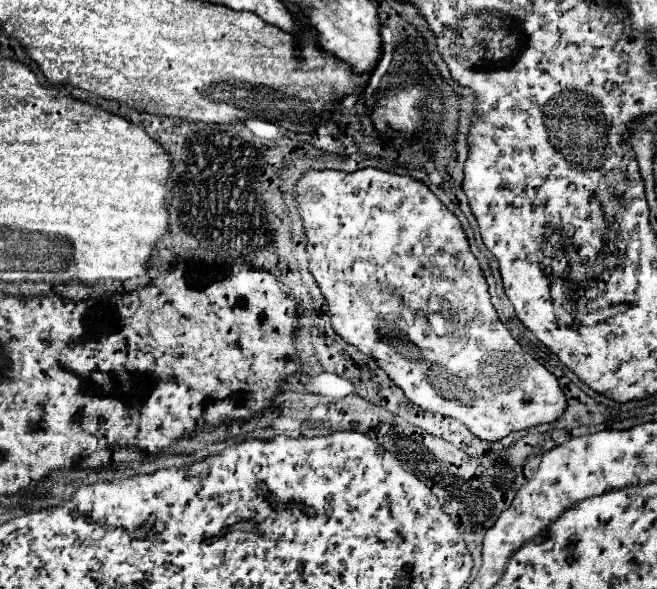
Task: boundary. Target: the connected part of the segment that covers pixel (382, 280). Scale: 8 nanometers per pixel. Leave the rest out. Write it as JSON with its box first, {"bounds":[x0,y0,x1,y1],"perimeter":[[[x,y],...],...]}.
{"bounds":[294,167,566,441],"perimeter":[[[366,167],[354,173],[344,171],[308,171],[298,185],[294,187],[298,195],[300,215],[304,219],[304,229],[308,237],[308,259],[310,259],[310,271],[320,285],[328,307],[332,315],[332,327],[334,331],[350,345],[358,347],[364,355],[376,359],[378,367],[386,371],[386,375],[404,391],[404,395],[418,405],[422,411],[442,413],[446,417],[452,417],[460,423],[464,423],[474,435],[486,441],[500,441],[512,431],[526,429],[540,423],[550,423],[560,417],[560,413],[566,409],[566,397],[556,381],[556,377],[540,365],[536,359],[532,359],[520,343],[508,333],[508,329],[502,325],[502,321],[496,315],[496,309],[490,303],[490,293],[486,279],[482,275],[482,269],[474,255],[470,253],[470,247],[466,243],[466,235],[460,227],[460,221],[440,203],[440,199],[420,181],[408,177],[408,175],[396,175],[396,173],[384,173],[374,167]]]}

